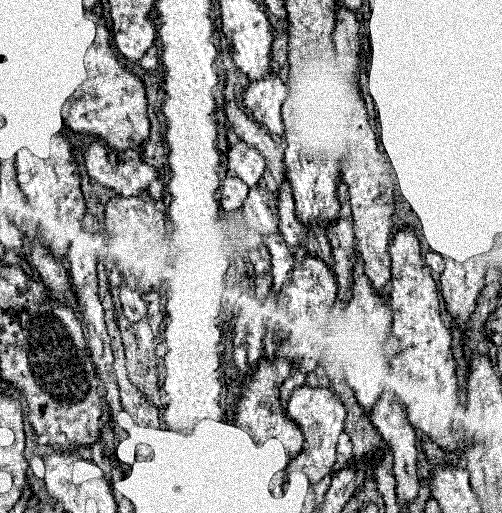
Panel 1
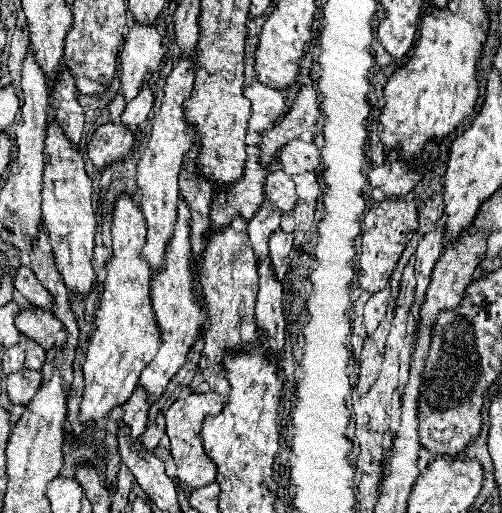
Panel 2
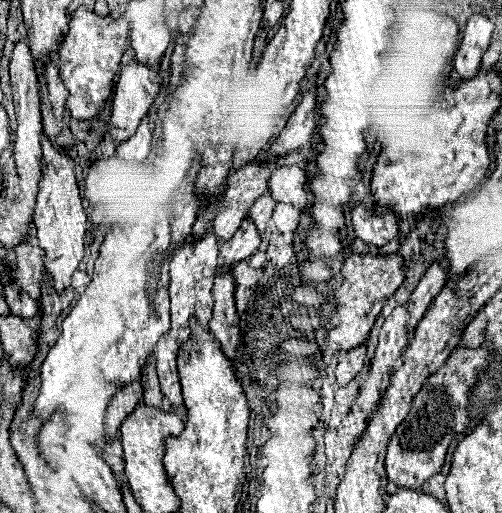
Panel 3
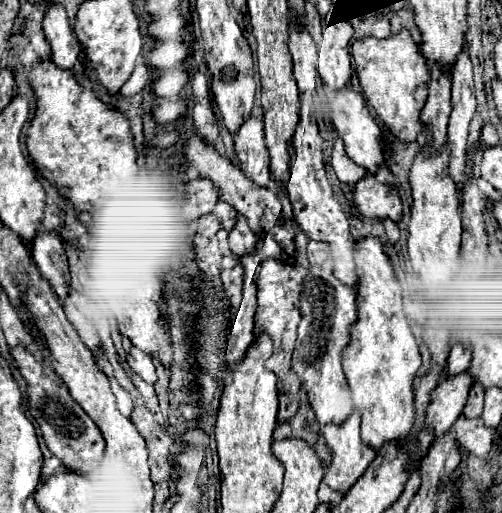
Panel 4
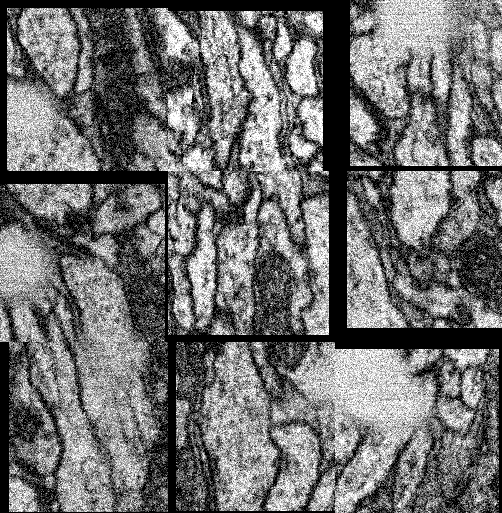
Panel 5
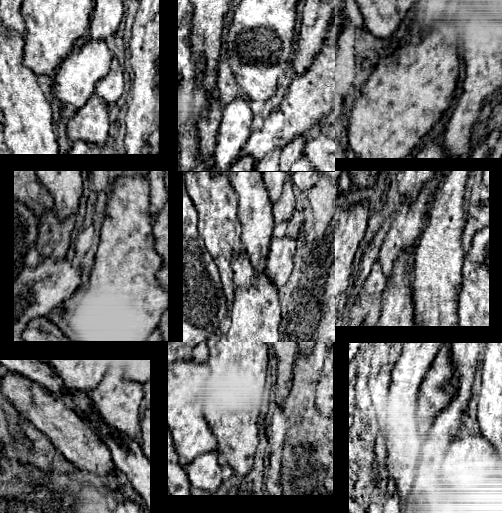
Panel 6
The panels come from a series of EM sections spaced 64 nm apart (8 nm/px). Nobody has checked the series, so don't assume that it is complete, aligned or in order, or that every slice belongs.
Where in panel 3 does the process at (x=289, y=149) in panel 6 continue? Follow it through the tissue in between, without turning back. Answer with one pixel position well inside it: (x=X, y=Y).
(x=261, y=213)

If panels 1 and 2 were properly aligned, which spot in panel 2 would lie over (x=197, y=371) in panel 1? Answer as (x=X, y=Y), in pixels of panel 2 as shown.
(x=318, y=369)

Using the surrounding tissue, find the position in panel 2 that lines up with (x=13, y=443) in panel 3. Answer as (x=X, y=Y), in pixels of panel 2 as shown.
(x=79, y=434)

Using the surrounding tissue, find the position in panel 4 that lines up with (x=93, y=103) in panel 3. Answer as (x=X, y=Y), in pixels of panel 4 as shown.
(x=392, y=128)

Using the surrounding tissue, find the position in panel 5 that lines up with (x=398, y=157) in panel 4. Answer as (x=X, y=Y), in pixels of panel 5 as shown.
(x=385, y=134)

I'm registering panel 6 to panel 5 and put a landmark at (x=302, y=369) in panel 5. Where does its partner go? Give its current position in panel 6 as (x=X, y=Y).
(x=189, y=327)

